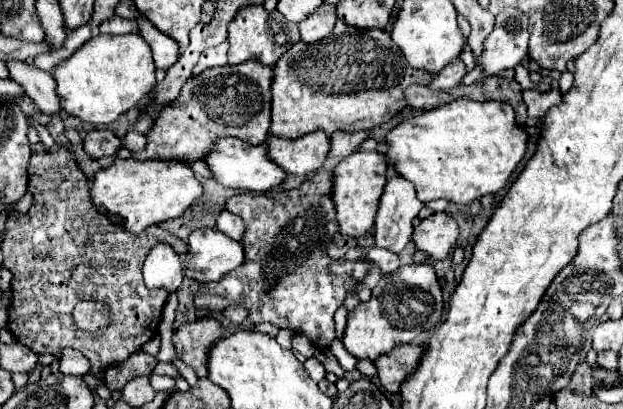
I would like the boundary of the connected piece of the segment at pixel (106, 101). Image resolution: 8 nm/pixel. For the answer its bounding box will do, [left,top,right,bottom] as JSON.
[55,34,155,124]

